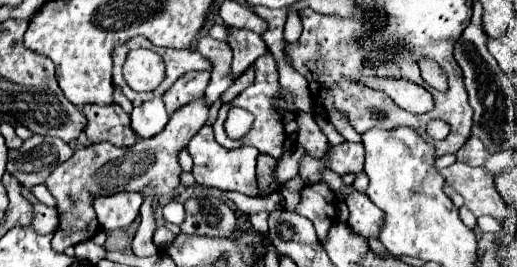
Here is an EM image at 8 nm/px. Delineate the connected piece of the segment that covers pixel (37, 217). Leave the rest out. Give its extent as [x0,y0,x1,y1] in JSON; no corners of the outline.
[32,206,56,234]

